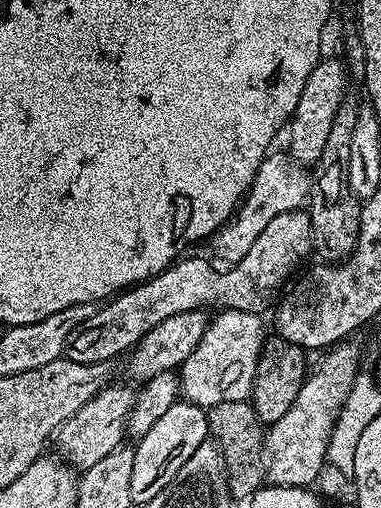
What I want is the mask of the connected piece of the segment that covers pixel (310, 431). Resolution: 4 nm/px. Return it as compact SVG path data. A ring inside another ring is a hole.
M354 342L335 344L325 353L318 369L307 375L302 383L296 402L276 423L269 425L264 432L264 459L266 475L270 484L279 484L289 488L310 488L313 480L327 467L326 451L338 425L338 415L348 398L358 377L358 348Z

